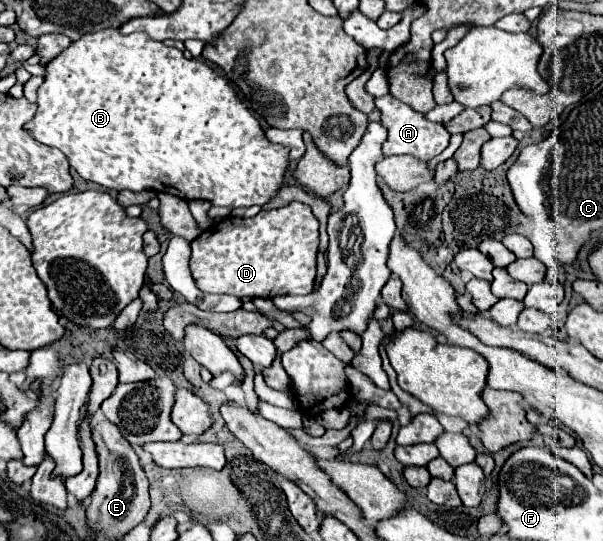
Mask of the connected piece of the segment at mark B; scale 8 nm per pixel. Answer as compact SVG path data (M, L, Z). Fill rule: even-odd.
M100 30L96 34L86 34L84 38L72 42L66 50L62 50L54 60L46 64L46 76L44 84L38 88L38 110L36 116L28 122L28 130L32 136L52 148L62 150L70 166L90 182L96 182L108 190L156 190L156 192L168 192L172 196L184 198L184 200L208 200L214 206L228 206L228 208L238 208L238 206L262 206L266 204L276 190L282 184L282 176L288 166L288 148L280 144L272 144L264 138L264 130L260 128L260 122L246 110L246 106L238 100L234 88L228 84L226 78L218 76L212 66L206 62L200 62L196 58L184 58L180 50L168 48L162 42L150 40L144 32L132 32L128 36L122 36L118 30Z

